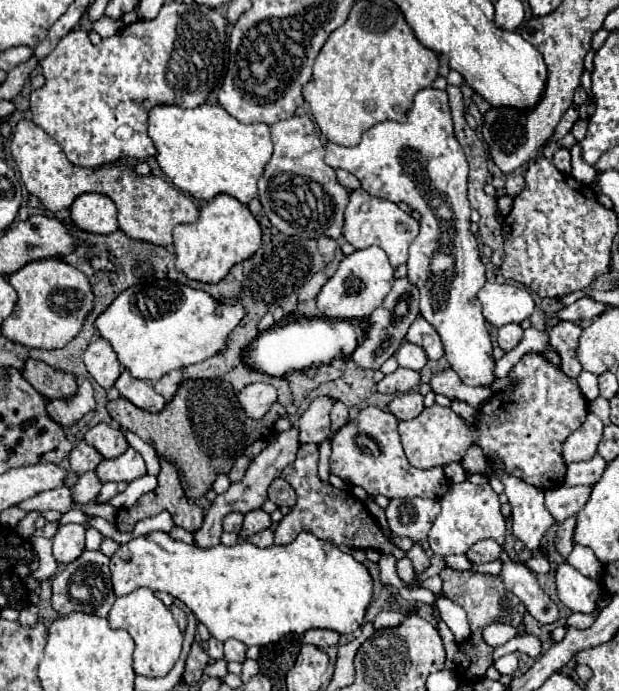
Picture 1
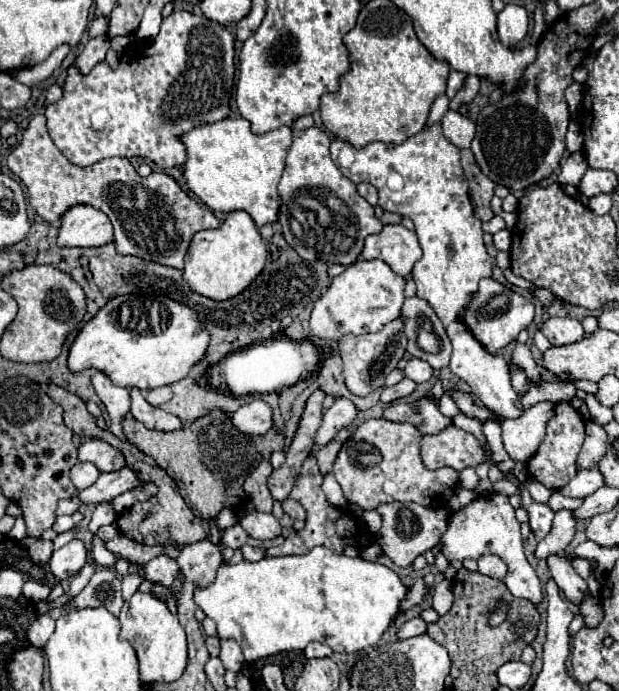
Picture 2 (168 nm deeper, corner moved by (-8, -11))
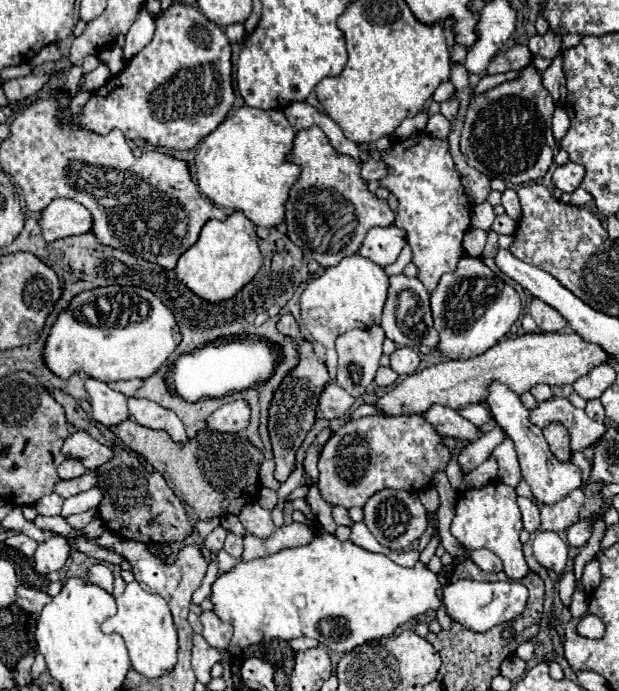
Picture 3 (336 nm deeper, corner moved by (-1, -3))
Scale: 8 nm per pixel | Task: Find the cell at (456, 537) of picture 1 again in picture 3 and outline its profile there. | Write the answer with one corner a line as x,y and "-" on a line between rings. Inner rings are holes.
492,481
480,489
466,489
458,493
456,515
452,519
452,535
464,545
464,549
480,549
486,547
496,553
504,563
504,573
510,579
522,579
528,573
528,565
524,561
520,531
522,531
522,515
516,503
516,489
502,481

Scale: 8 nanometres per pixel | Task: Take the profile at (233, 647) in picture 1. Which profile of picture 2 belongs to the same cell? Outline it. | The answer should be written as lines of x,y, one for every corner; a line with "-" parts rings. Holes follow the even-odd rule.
223,639
221,641
219,659
223,661
223,665
225,665
227,671
235,671
235,673
239,673
243,669
243,665
245,665
243,651
241,651
241,647
233,639

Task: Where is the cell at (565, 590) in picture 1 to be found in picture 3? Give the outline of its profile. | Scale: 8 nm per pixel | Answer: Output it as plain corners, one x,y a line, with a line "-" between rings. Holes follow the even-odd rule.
538,531
532,541
532,547
534,547
534,557
538,559
540,565
556,573
562,573
568,557
568,545
560,539
558,533

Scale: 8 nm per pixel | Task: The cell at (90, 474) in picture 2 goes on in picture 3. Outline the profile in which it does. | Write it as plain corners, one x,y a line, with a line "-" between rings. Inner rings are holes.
66,459
58,467
58,477
60,479
76,479
76,477
80,477
84,473
86,473
86,467
78,459

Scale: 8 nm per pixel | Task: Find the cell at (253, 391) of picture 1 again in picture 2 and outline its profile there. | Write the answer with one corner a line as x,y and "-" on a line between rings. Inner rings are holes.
253,399
251,403
241,405
231,419
235,427
247,435
265,435
273,427
271,405
263,399

